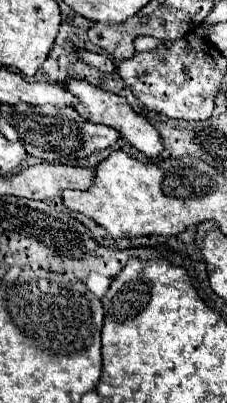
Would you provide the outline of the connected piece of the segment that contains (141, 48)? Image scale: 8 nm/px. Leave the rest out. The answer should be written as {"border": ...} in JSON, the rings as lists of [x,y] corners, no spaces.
{"border":[[[139,36],[139,38],[135,38],[135,50],[137,52],[145,52],[145,50],[153,52],[153,50],[157,50],[159,44],[161,44],[161,40],[155,40],[151,36]]]}

